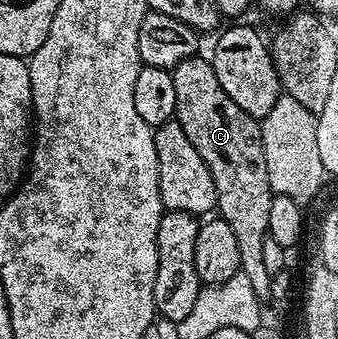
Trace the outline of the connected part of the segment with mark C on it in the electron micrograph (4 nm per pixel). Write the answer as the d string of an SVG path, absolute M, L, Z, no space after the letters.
M195 56L184 60L172 73L176 84L174 118L180 128L184 128L196 152L200 152L200 160L208 164L208 172L212 172L218 197L216 210L236 236L242 265L240 272L248 276L258 299L269 299L272 275L264 268L264 240L270 233L268 208L272 208L274 194L270 189L259 119L248 116L248 112L220 88L220 80L216 80L209 57Z

